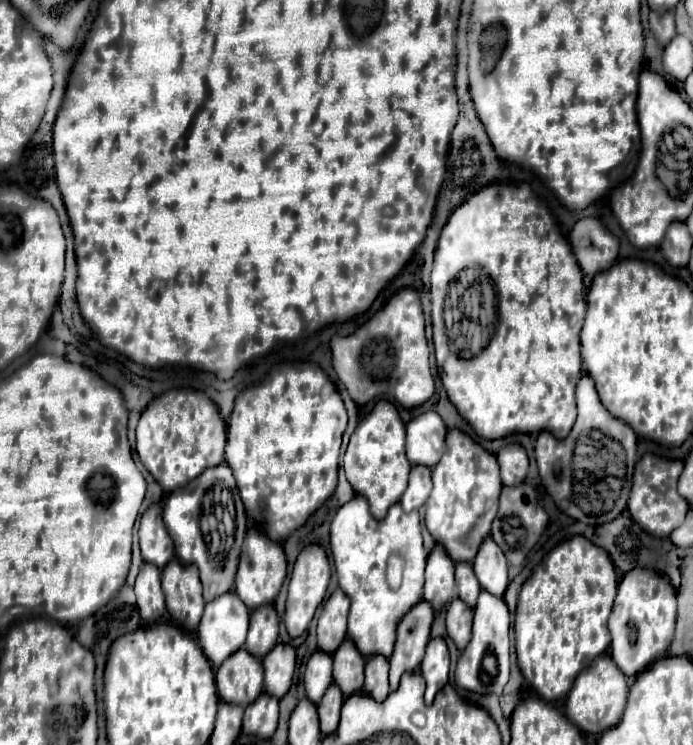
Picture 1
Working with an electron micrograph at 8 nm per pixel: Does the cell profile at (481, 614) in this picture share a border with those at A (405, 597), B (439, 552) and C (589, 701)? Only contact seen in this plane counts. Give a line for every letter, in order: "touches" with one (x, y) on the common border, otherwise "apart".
A: apart
B: apart
C: apart

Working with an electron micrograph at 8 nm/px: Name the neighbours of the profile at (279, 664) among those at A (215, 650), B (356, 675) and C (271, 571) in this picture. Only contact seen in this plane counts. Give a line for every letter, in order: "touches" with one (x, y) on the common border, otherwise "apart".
A: apart
B: apart
C: apart

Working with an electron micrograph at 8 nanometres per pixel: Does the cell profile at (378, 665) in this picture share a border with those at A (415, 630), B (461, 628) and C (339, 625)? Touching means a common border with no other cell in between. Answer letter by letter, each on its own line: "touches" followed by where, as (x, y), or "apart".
A: touches (387, 674)
B: apart
C: apart

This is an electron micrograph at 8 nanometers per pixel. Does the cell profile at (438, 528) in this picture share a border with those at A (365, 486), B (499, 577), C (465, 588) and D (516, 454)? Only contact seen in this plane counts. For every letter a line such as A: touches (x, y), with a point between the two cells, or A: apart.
A: apart
B: touches (479, 546)
C: touches (463, 561)
D: touches (499, 470)

